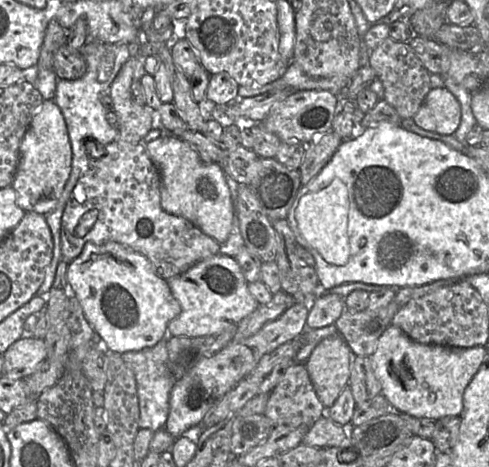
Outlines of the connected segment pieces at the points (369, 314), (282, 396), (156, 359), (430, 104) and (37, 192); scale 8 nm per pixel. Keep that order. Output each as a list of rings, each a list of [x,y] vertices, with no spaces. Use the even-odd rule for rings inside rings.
[[[449,278],[437,280],[420,286],[406,286],[400,288],[392,301],[384,308],[371,311],[368,309],[362,311],[351,311],[344,306],[341,316],[334,323],[339,334],[343,337],[352,353],[356,356],[372,356],[375,352],[378,340],[382,333],[391,325],[392,319],[400,308],[405,306],[410,300],[419,298],[425,294],[433,292],[441,287],[455,284],[456,280],[464,278]]]
[[[305,363],[292,365],[269,394],[264,414],[273,426],[311,427],[326,413]]]
[[[165,334],[153,347],[121,354],[123,361],[134,372],[136,379],[140,409],[139,427],[152,430],[153,432],[165,428],[169,415],[170,394],[177,381],[167,366],[167,342],[170,337],[172,335]]]
[[[445,87],[431,88],[413,121],[424,130],[453,135],[461,121],[461,107],[455,96]]]
[[[44,100],[25,132],[19,149],[19,160],[11,187],[16,192],[17,205],[25,212],[36,212],[46,215],[57,205],[65,184],[70,176],[72,150],[65,119],[60,108],[53,100]]]

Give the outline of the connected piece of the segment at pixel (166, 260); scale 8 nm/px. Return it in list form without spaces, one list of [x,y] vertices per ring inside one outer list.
[[[116,140],[107,144],[106,146],[103,146],[99,143],[96,144],[97,144],[96,146],[99,148],[98,151],[99,160],[92,159],[92,161],[88,161],[87,171],[81,176],[81,178],[75,185],[63,211],[61,220],[61,230],[60,230],[61,259],[63,259],[65,262],[69,264],[71,261],[73,261],[81,254],[84,246],[87,243],[102,245],[107,242],[116,242],[124,246],[127,246],[133,249],[134,251],[144,255],[153,265],[154,272],[160,278],[168,280],[174,276],[186,272],[189,268],[191,268],[195,264],[220,254],[220,244],[217,243],[214,239],[204,234],[199,228],[197,228],[187,219],[173,214],[169,214],[162,209],[160,198],[160,175],[156,166],[154,165],[154,163],[152,162],[152,160],[148,155],[146,143],[144,141],[141,141],[136,145],[132,145],[125,142],[117,142]]]

